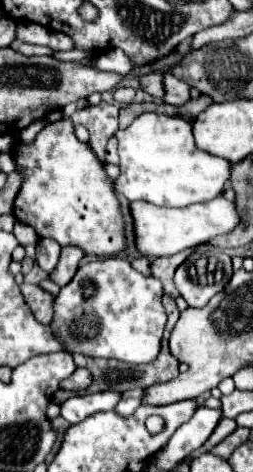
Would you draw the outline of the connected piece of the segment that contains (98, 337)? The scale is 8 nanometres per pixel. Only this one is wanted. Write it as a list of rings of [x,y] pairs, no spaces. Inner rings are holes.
[[[101,257],[89,263],[79,265],[77,275],[61,287],[59,295],[53,301],[53,333],[69,353],[81,353],[87,357],[103,357],[103,359],[117,359],[131,365],[151,363],[159,355],[159,343],[165,329],[165,309],[161,303],[163,287],[161,281],[155,277],[145,277],[135,271],[127,259],[121,257]]]

